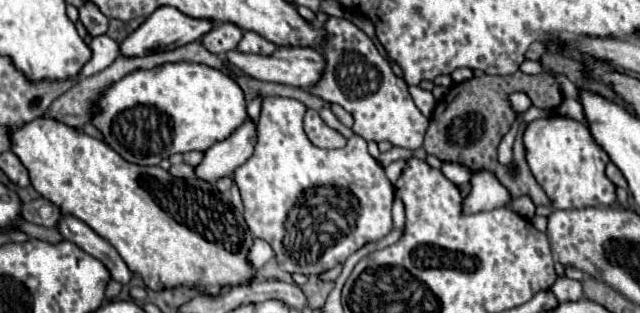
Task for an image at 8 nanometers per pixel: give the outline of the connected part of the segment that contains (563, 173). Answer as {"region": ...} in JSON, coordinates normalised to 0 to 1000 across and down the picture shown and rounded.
{"region":[[[858,371],[833,383],[817,422],[823,524],[858,626],[864,665],[920,665],[952,658],[961,633],[961,594],[945,562],[952,498],[927,454],[920,409],[889,371]]]}

